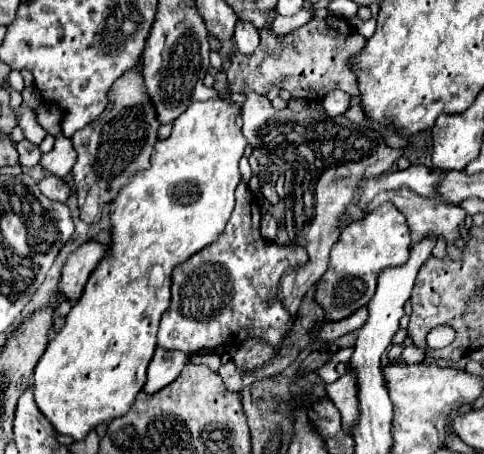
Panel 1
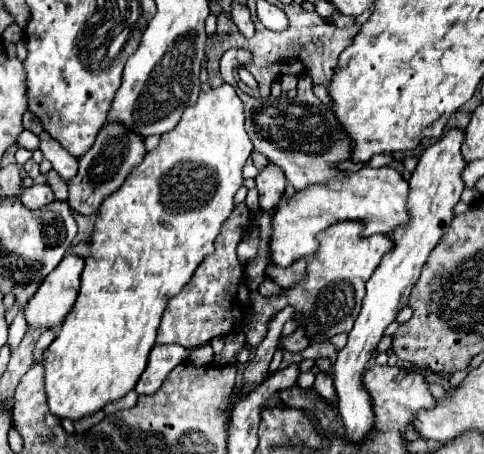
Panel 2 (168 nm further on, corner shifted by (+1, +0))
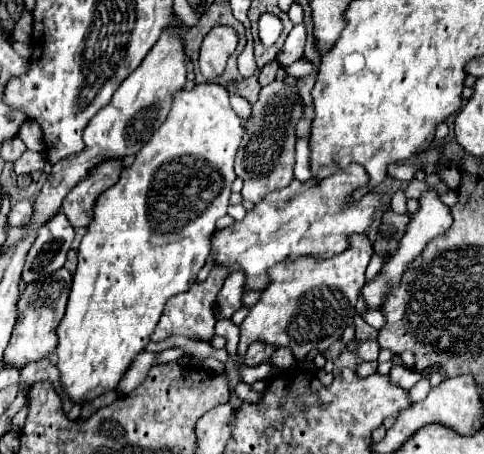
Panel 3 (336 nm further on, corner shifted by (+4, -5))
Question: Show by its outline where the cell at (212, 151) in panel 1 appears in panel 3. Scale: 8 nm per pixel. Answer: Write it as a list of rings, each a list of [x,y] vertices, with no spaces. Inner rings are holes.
[[[201,83],[195,85],[191,91],[179,91],[175,93],[175,101],[171,107],[171,113],[167,115],[167,121],[163,121],[163,125],[153,133],[153,137],[147,141],[147,145],[135,155],[135,161],[129,169],[125,169],[119,177],[119,181],[107,189],[105,193],[101,193],[101,197],[95,203],[95,219],[91,221],[91,225],[87,227],[85,237],[81,239],[79,245],[79,265],[77,271],[73,275],[73,285],[71,285],[71,295],[67,301],[67,311],[63,321],[59,323],[57,335],[59,335],[59,345],[57,345],[57,369],[61,373],[61,383],[69,395],[71,401],[79,401],[79,403],[87,403],[95,397],[99,397],[105,391],[113,391],[117,387],[117,383],[121,381],[123,373],[127,371],[127,367],[131,365],[131,361],[135,359],[137,353],[143,351],[143,347],[149,343],[149,337],[163,313],[163,307],[167,303],[169,297],[187,291],[195,279],[197,274],[205,265],[207,257],[209,257],[209,249],[211,249],[211,235],[215,231],[215,223],[217,219],[221,219],[223,215],[227,215],[227,205],[229,205],[229,197],[231,197],[231,183],[235,181],[235,173],[233,173],[233,159],[235,153],[241,145],[243,139],[243,121],[235,115],[235,111],[231,109],[229,103],[229,93],[217,85],[217,83]]]

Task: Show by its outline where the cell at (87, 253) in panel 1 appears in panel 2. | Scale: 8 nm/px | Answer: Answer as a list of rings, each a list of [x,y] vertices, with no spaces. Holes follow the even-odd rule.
[[[66,254],[58,268],[46,276],[38,292],[26,306],[26,320],[30,326],[38,328],[56,328],[62,324],[66,314],[76,302],[80,288],[84,258],[76,254]]]

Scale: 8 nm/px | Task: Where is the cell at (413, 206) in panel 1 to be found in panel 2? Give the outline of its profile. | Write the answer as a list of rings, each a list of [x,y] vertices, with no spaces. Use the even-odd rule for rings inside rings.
[[[362,166],[358,172],[346,176],[346,178],[334,178],[328,184],[312,184],[310,188],[304,188],[302,192],[296,192],[290,200],[280,200],[274,212],[272,220],[272,238],[270,238],[270,250],[276,266],[290,266],[296,258],[304,258],[316,252],[318,248],[318,234],[332,226],[334,222],[340,220],[362,220],[366,224],[362,236],[372,236],[372,234],[394,234],[398,226],[408,224],[410,214],[408,214],[408,194],[410,194],[410,184],[402,178],[402,174],[396,168],[384,166],[384,168],[368,168]]]

